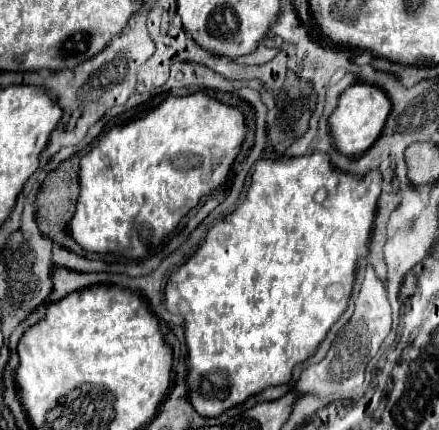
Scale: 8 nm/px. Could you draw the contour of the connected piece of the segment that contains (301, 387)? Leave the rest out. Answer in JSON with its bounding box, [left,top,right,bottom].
[294,265,390,401]

